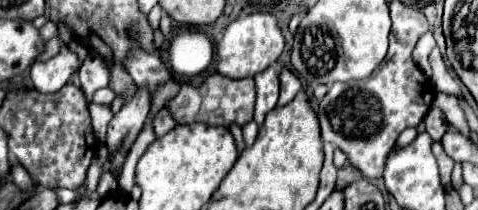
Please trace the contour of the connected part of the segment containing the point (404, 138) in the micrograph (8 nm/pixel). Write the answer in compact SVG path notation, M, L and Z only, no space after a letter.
M406 128L398 137L398 140L396 141L396 143L394 144L391 152L393 150L397 150L398 148L402 148L408 144L410 144L410 142L412 142L412 140L414 140L414 138L416 138L418 132L416 130L416 128Z

